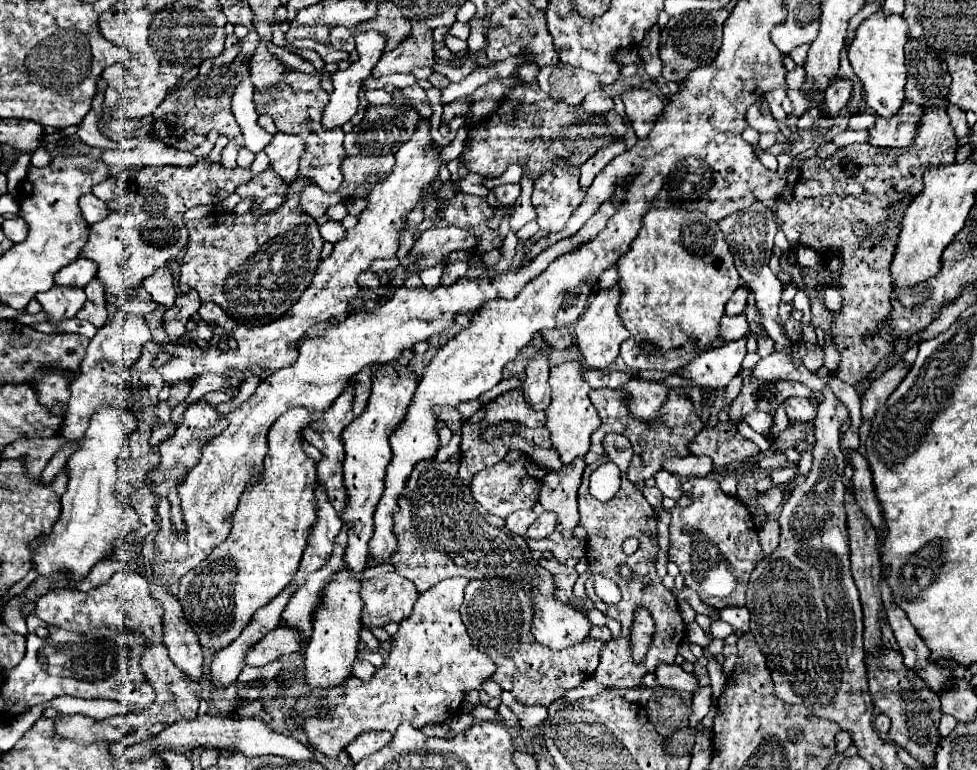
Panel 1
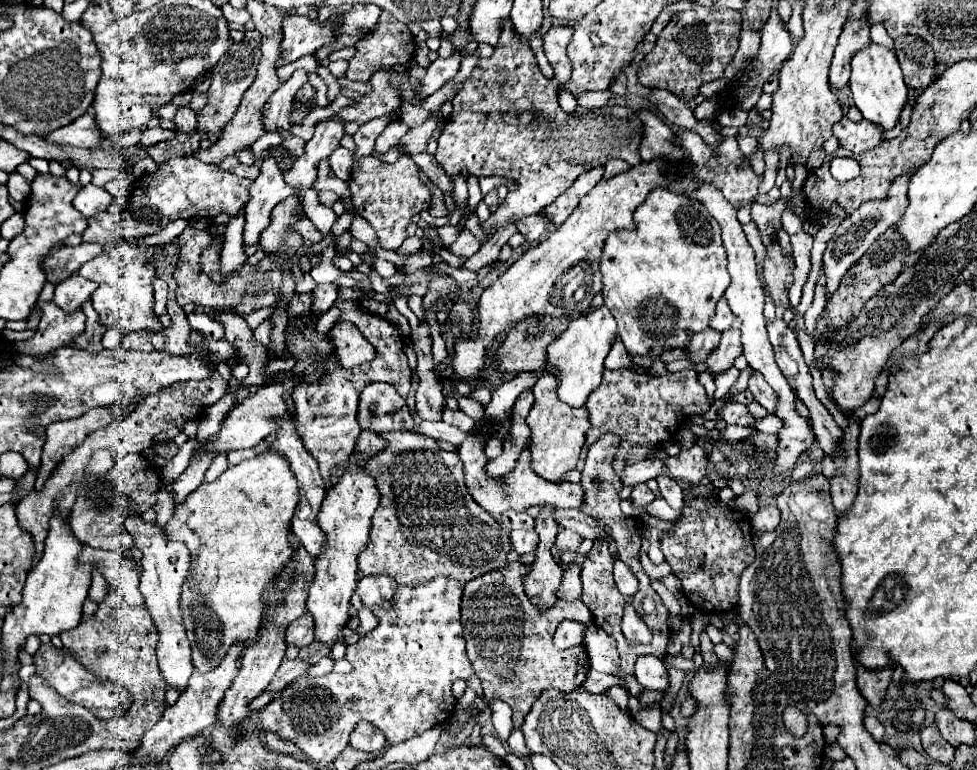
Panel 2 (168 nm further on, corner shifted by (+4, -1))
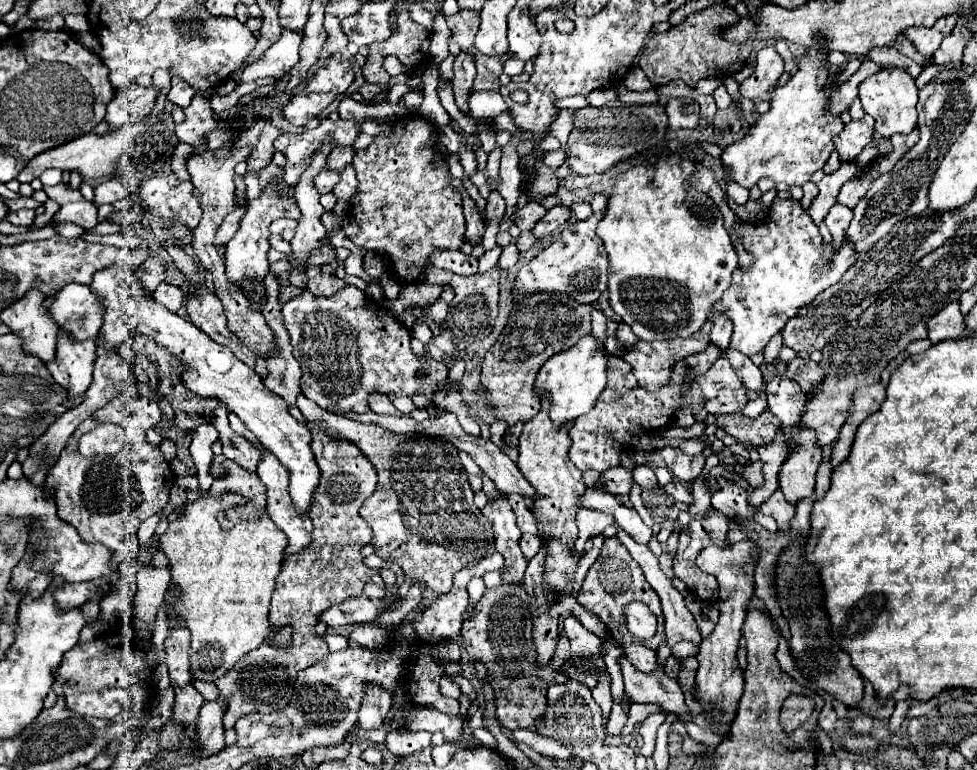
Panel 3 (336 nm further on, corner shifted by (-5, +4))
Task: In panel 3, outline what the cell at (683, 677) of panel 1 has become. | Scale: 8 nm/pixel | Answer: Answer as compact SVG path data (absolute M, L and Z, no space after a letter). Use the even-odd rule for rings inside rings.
M633 644L629 648L623 648L623 654L631 660L631 664L635 668L639 668L641 672L653 672L657 668L657 652L653 652L651 648L643 646L643 644Z

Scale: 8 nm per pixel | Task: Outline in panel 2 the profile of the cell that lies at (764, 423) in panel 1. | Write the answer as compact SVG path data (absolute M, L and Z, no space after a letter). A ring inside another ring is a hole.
M726 401L718 409L718 417L724 419L726 423L734 423L734 425L744 425L744 427L756 425L756 419L748 413L746 405L742 405L742 403L730 403L730 401Z

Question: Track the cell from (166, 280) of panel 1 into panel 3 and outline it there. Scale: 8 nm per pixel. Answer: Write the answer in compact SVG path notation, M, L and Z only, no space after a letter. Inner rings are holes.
M159 284L157 290L153 292L153 298L163 304L167 310L171 312L179 312L181 306L183 306L183 290L179 286L173 286L173 284Z

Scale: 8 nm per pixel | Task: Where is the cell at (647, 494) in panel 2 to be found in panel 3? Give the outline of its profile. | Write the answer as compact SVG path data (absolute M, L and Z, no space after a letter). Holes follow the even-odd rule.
M637 466L635 468L635 482L641 488L655 488L657 486L657 478L649 466Z

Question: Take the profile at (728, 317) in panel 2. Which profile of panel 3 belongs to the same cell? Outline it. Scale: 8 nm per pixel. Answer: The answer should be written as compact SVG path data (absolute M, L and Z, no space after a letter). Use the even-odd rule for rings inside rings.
M717 312L713 316L713 330L711 330L711 342L717 344L721 350L727 350L729 346L729 336L733 330L733 322L725 312Z

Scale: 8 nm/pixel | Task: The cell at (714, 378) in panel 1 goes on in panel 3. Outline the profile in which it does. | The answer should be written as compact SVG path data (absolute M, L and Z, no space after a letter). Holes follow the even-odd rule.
M777 196L767 220L757 224L743 222L737 232L741 232L745 250L755 256L755 264L751 272L741 268L733 272L733 282L713 306L713 314L725 312L733 320L729 348L751 356L755 352L763 352L767 342L783 330L789 318L797 316L801 306L809 304L817 294L841 280L855 262L855 252L847 242L841 244L837 254L833 254L833 246L823 246L819 228L795 198L785 200Z

